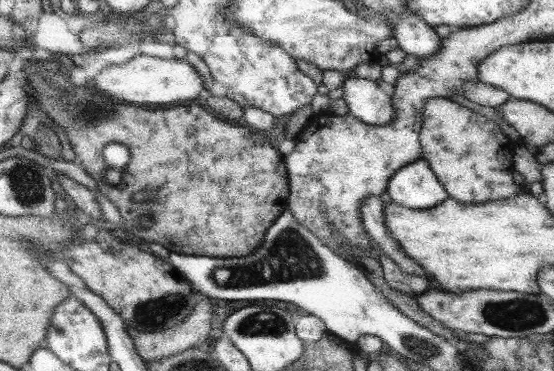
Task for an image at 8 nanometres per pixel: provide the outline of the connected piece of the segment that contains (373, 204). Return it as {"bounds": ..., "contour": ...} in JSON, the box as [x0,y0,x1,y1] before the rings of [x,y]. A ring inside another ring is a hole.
{"bounds":[361,195,425,277],"contour":[[[369,195],[365,197],[364,203],[361,205],[361,221],[364,222],[364,228],[368,232],[368,236],[377,242],[381,251],[385,252],[395,263],[397,267],[405,273],[405,275],[417,275],[417,277],[425,277],[423,266],[417,264],[413,258],[407,256],[401,246],[395,242],[391,232],[385,226],[385,212],[383,212],[384,202],[380,196]]]}

